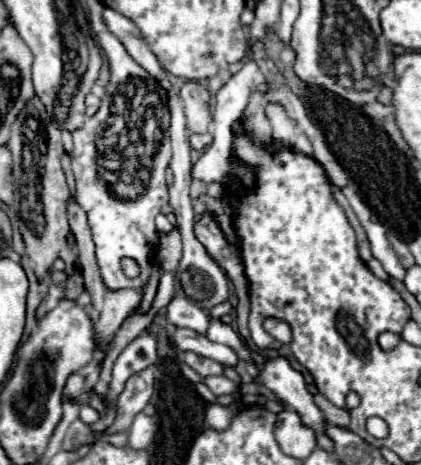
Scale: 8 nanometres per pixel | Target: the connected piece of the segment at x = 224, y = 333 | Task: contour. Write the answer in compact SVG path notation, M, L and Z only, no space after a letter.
M210 320L210 328L208 328L206 336L208 336L212 342L222 342L222 344L230 346L230 348L238 354L238 358L242 358L242 360L246 362L248 374L250 374L252 378L256 378L256 376L260 374L260 368L258 368L258 366L254 364L254 360L250 358L250 352L248 352L248 348L244 346L242 338L240 338L228 324L224 324L224 322L220 322L220 320Z

